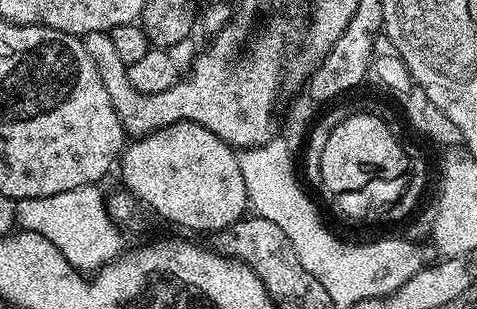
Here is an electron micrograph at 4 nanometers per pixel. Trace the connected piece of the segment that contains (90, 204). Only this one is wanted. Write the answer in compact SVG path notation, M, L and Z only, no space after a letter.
M99 185L77 187L73 191L61 191L61 195L49 195L18 202L22 228L28 233L45 235L61 255L80 271L98 271L124 252L120 226L111 220L107 210L107 197Z

